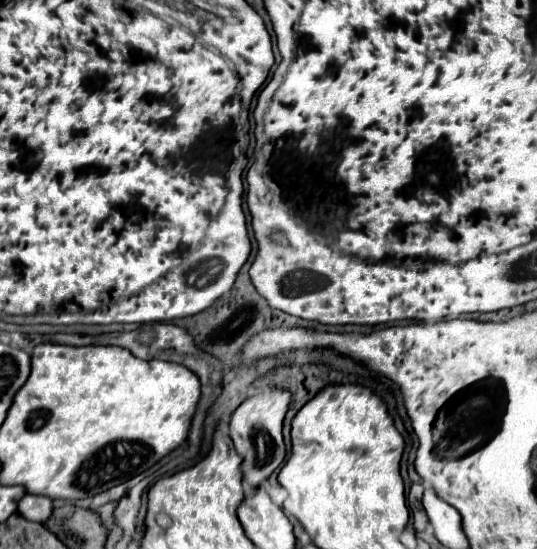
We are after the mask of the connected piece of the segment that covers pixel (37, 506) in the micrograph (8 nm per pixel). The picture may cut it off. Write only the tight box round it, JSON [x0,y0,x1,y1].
[18,494,52,524]

